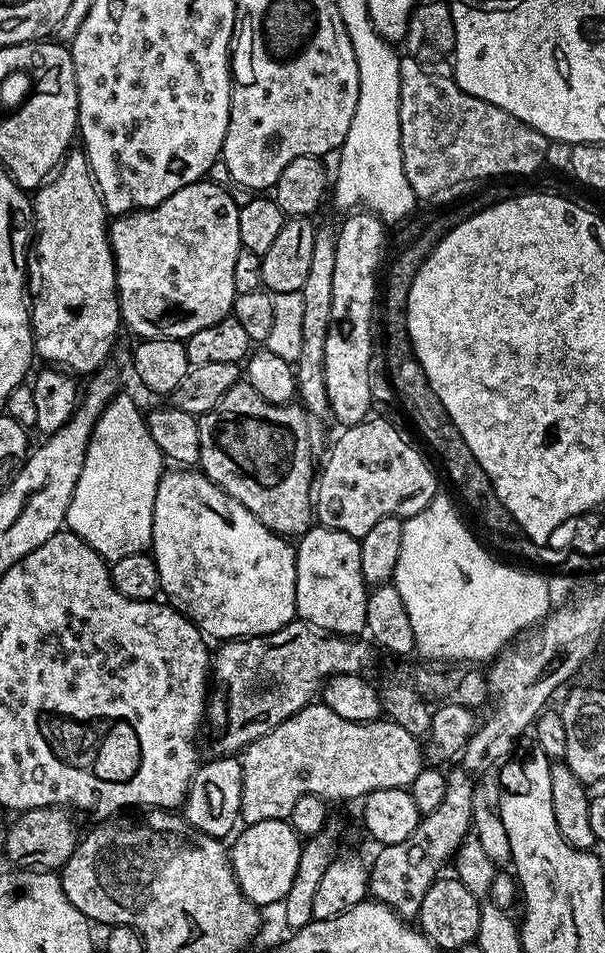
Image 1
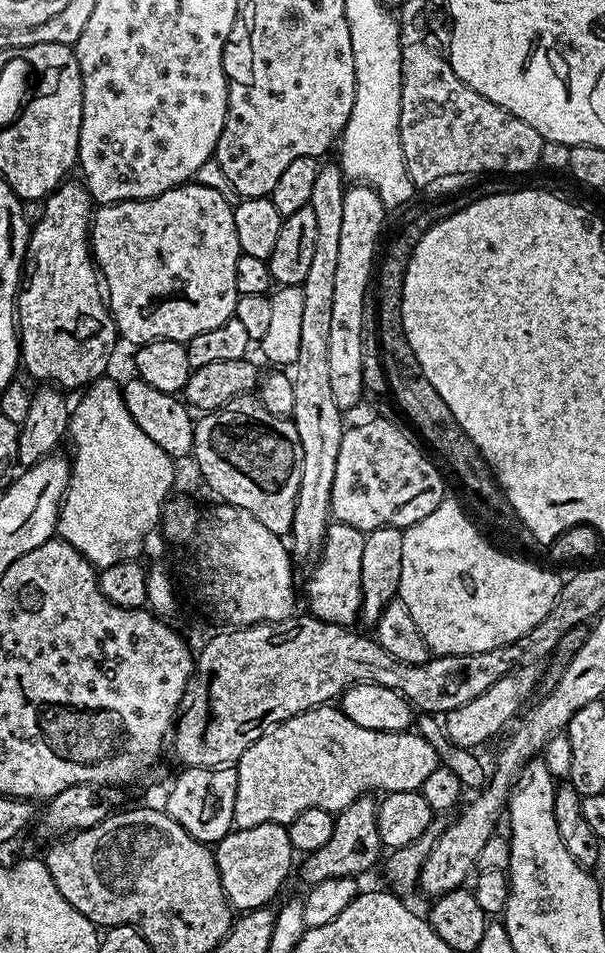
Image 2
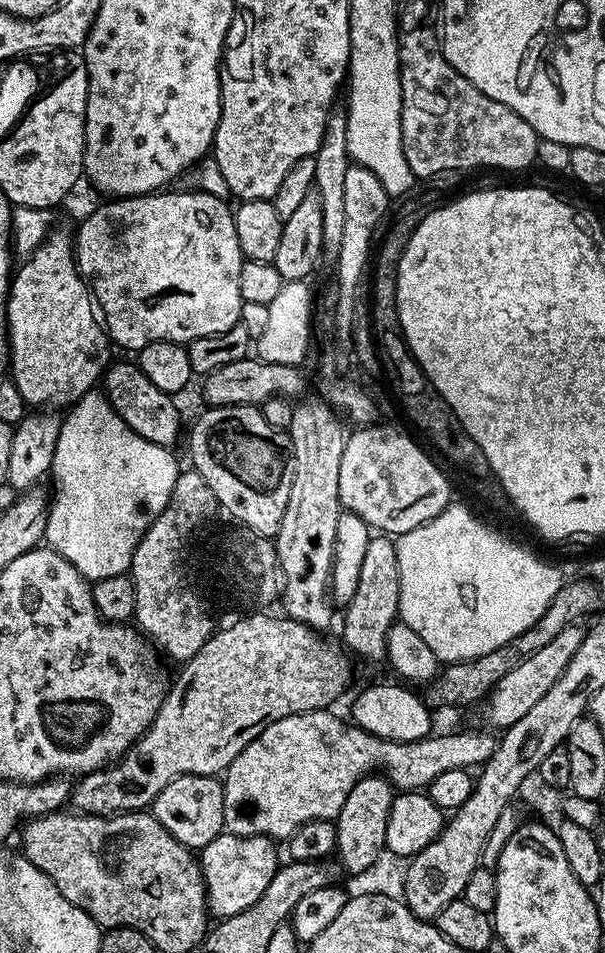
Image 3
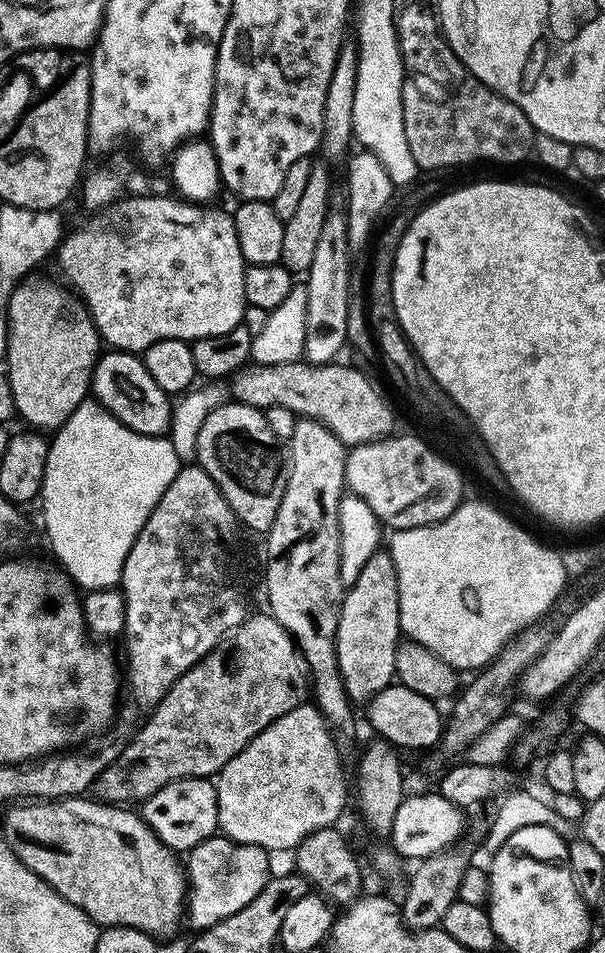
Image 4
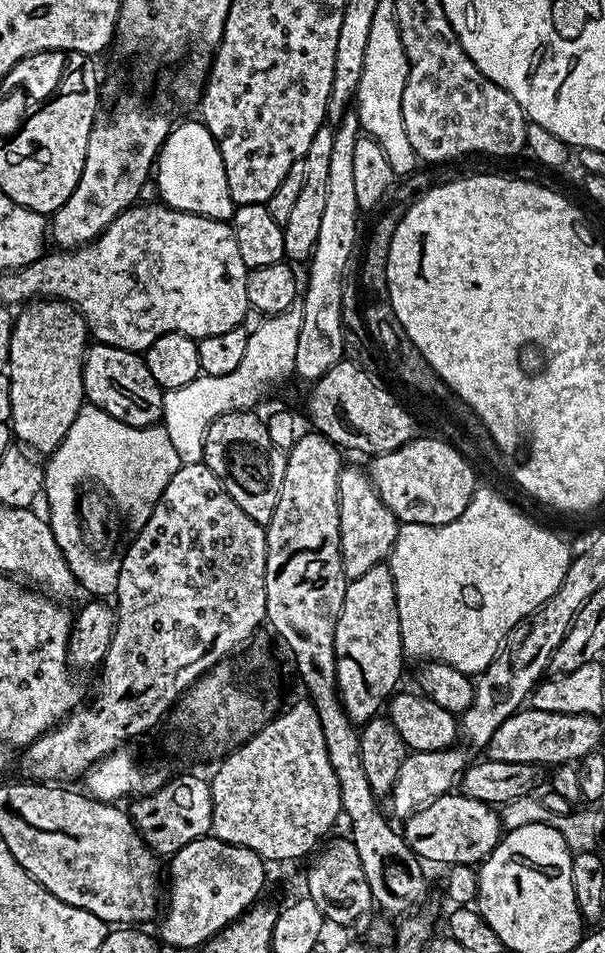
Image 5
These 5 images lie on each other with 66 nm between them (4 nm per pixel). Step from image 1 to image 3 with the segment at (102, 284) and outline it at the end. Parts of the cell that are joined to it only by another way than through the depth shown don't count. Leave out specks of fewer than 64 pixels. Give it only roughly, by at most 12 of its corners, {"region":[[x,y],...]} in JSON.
{"region":[[50,231],[8,286],[10,378],[64,410],[110,341],[74,240]]}

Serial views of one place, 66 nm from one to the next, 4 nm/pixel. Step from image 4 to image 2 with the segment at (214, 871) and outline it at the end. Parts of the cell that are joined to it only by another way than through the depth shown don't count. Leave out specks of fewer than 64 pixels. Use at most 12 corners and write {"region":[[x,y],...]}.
{"region":[[282,824],[214,845],[224,897],[241,913],[271,905],[294,849]]}

